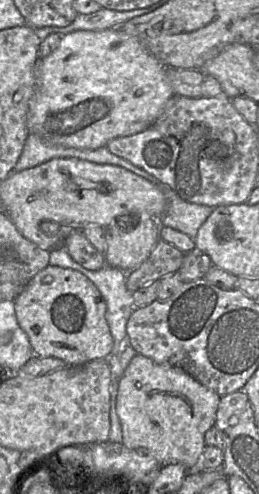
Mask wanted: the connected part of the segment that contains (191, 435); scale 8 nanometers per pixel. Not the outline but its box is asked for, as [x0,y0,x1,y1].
[116,354,220,471]

